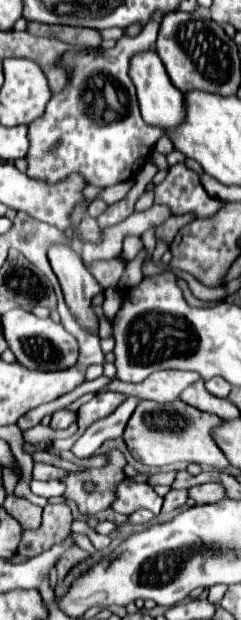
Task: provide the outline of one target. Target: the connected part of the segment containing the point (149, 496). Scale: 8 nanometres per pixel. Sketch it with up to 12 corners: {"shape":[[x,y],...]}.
{"shape":[[126,478],[110,508],[130,516],[140,508],[160,514],[163,498],[150,484]]}

